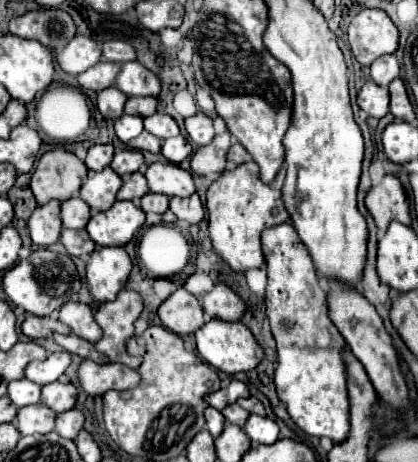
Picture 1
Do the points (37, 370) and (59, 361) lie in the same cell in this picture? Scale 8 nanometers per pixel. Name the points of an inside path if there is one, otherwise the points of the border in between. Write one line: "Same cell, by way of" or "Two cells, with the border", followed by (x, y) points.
Same cell, by way of (48, 373)

